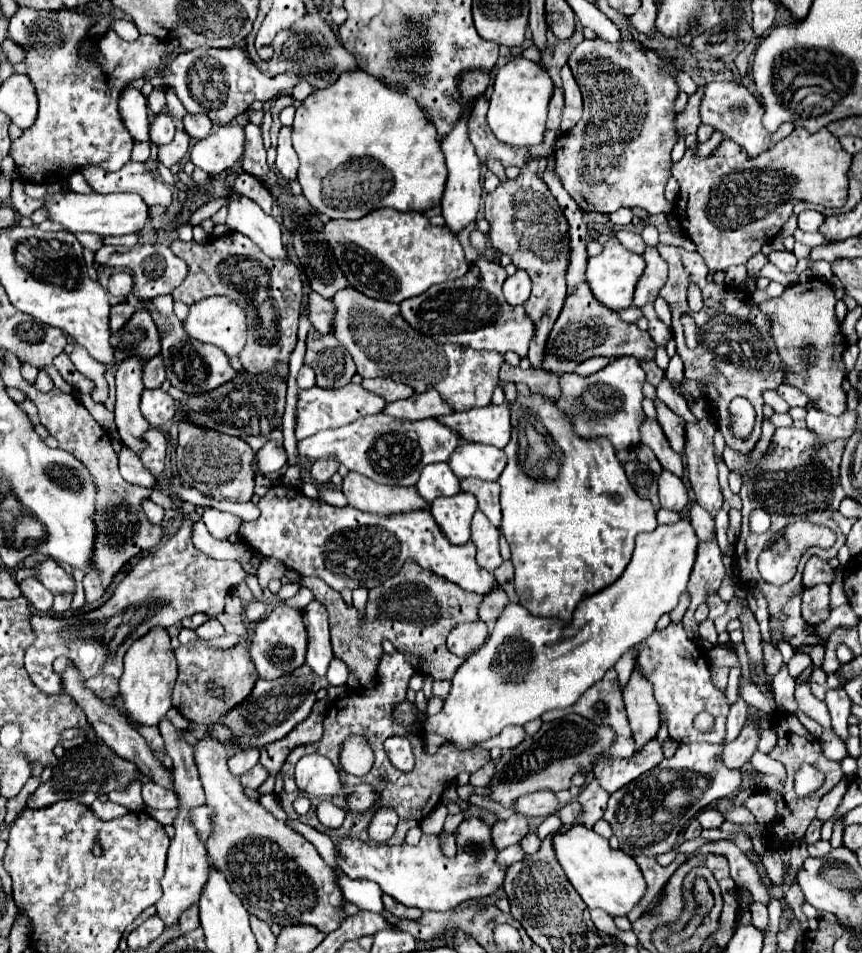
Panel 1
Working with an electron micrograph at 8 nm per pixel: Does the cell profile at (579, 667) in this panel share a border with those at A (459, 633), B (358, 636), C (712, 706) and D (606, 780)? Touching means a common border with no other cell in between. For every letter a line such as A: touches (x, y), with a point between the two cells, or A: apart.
A: touches (475, 650)
B: touches (456, 669)
C: touches (646, 639)
D: apart

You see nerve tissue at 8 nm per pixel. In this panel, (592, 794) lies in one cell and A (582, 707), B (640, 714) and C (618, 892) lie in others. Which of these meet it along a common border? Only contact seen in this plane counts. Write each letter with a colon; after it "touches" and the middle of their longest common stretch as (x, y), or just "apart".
A: apart
B: apart
C: touches (584, 824)

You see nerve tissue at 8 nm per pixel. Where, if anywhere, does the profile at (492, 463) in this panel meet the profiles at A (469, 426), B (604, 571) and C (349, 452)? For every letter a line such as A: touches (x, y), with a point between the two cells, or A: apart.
A: touches (482, 443)
B: touches (504, 465)
C: touches (453, 450)

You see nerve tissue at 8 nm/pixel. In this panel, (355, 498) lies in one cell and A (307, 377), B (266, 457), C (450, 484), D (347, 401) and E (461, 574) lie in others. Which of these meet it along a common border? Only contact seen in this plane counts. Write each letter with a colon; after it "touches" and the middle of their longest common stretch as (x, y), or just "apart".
A: apart
B: apart
C: touches (420, 495)
D: apart
E: touches (387, 514)

